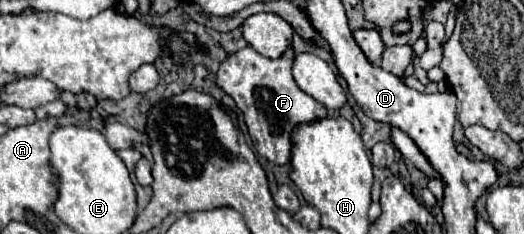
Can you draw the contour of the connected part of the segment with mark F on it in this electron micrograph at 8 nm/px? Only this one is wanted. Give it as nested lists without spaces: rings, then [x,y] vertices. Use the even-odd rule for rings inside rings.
[[[293,46],[285,50],[285,54],[277,60],[265,58],[253,48],[243,48],[221,62],[217,72],[217,86],[235,100],[237,108],[245,116],[245,124],[249,128],[249,136],[253,140],[255,150],[265,156],[273,164],[287,164],[291,158],[291,130],[301,122],[313,122],[323,118],[327,110],[309,94],[305,94],[291,76],[295,52]]]

